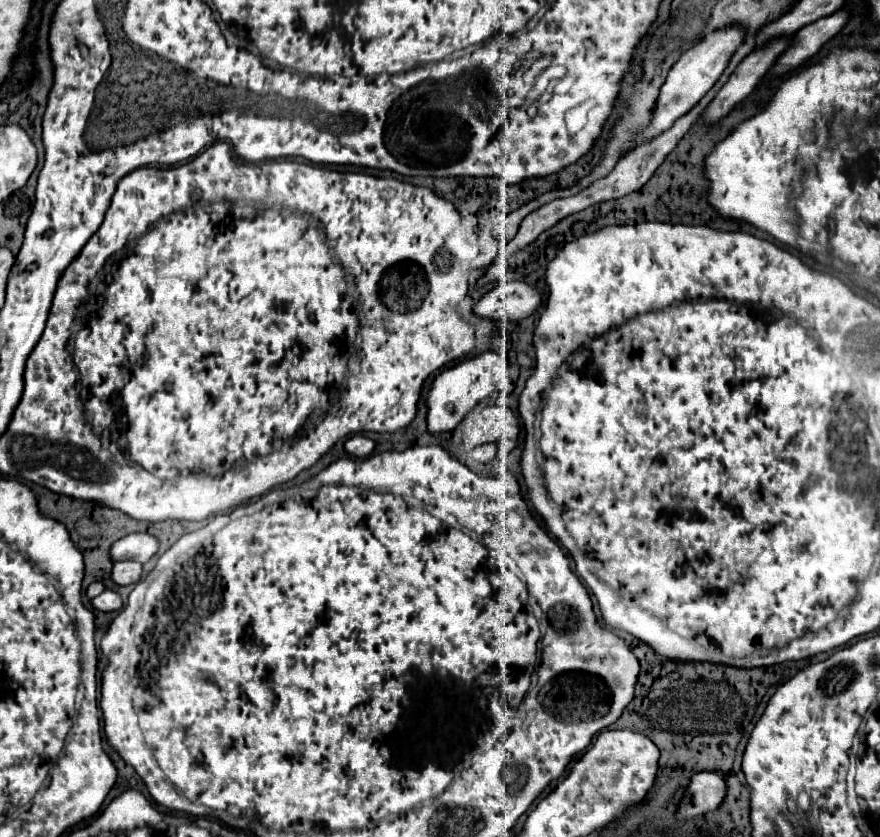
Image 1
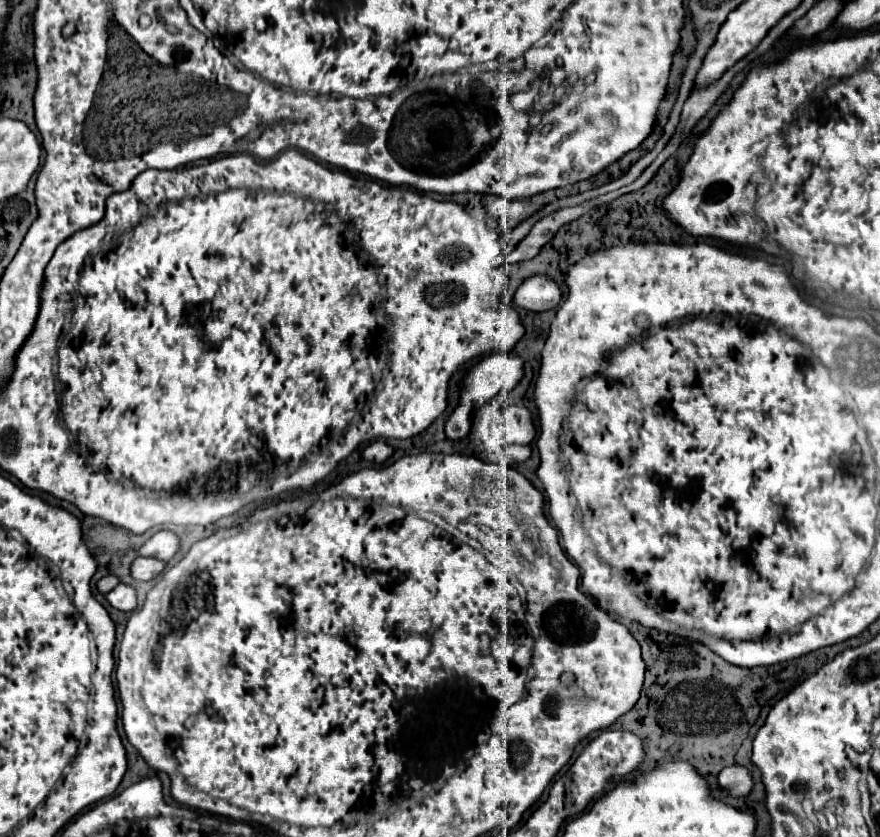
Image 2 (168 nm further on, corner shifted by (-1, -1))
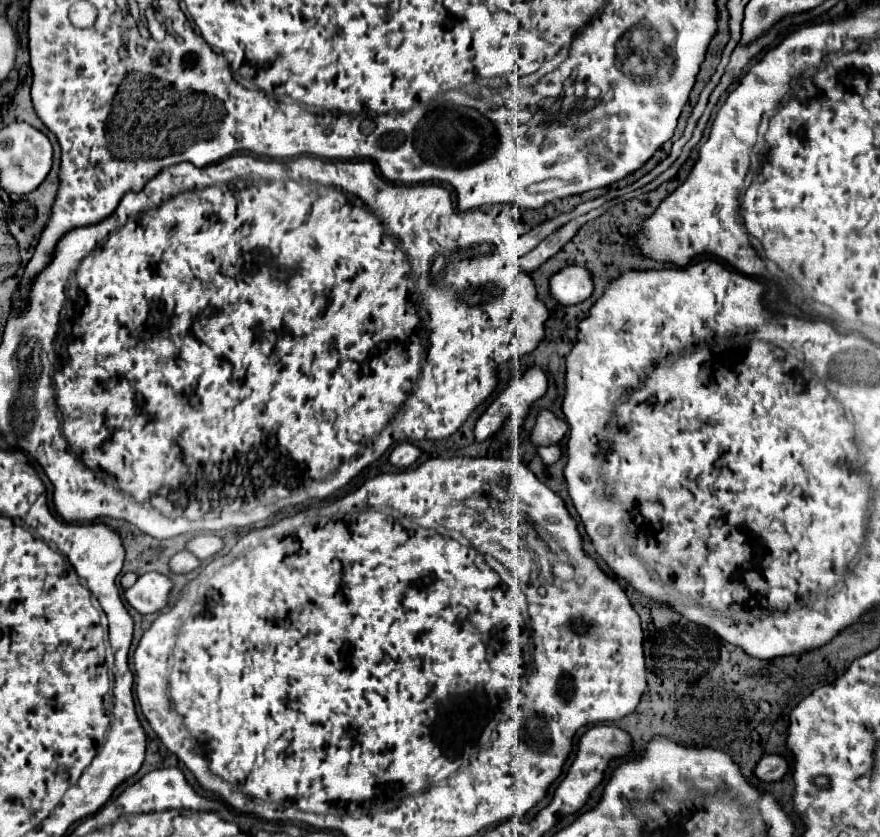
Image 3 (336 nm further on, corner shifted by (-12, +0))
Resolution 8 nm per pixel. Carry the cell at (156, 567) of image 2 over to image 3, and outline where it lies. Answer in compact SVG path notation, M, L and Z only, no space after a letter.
M183 550L183 552L177 552L173 558L171 558L171 570L177 572L177 574L185 574L185 572L191 572L195 568L201 566L201 560L197 556L193 556L189 550Z

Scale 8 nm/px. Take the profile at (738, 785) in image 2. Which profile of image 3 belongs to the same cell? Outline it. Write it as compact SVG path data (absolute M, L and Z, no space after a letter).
M765 754L755 766L755 776L763 782L777 782L785 776L787 770L789 770L789 762L783 756Z

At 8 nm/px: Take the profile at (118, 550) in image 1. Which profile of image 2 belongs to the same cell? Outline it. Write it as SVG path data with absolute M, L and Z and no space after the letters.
M172 531L154 533L138 551L142 557L154 557L160 561L170 561L180 547L180 539Z

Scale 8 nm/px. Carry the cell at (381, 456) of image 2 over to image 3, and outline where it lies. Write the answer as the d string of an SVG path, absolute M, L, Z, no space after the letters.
M401 442L393 448L391 456L389 456L389 462L397 468L409 468L411 464L417 462L417 458L421 456L421 450L415 446L415 444L409 444L409 442Z

